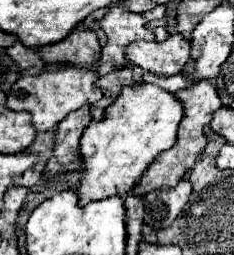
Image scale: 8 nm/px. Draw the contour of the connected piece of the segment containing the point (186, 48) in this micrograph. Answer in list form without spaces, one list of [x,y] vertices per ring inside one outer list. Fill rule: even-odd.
[[[177,33],[169,35],[163,43],[135,41],[127,47],[125,55],[131,65],[139,65],[157,77],[173,77],[183,73],[185,65],[191,61],[191,43]]]

